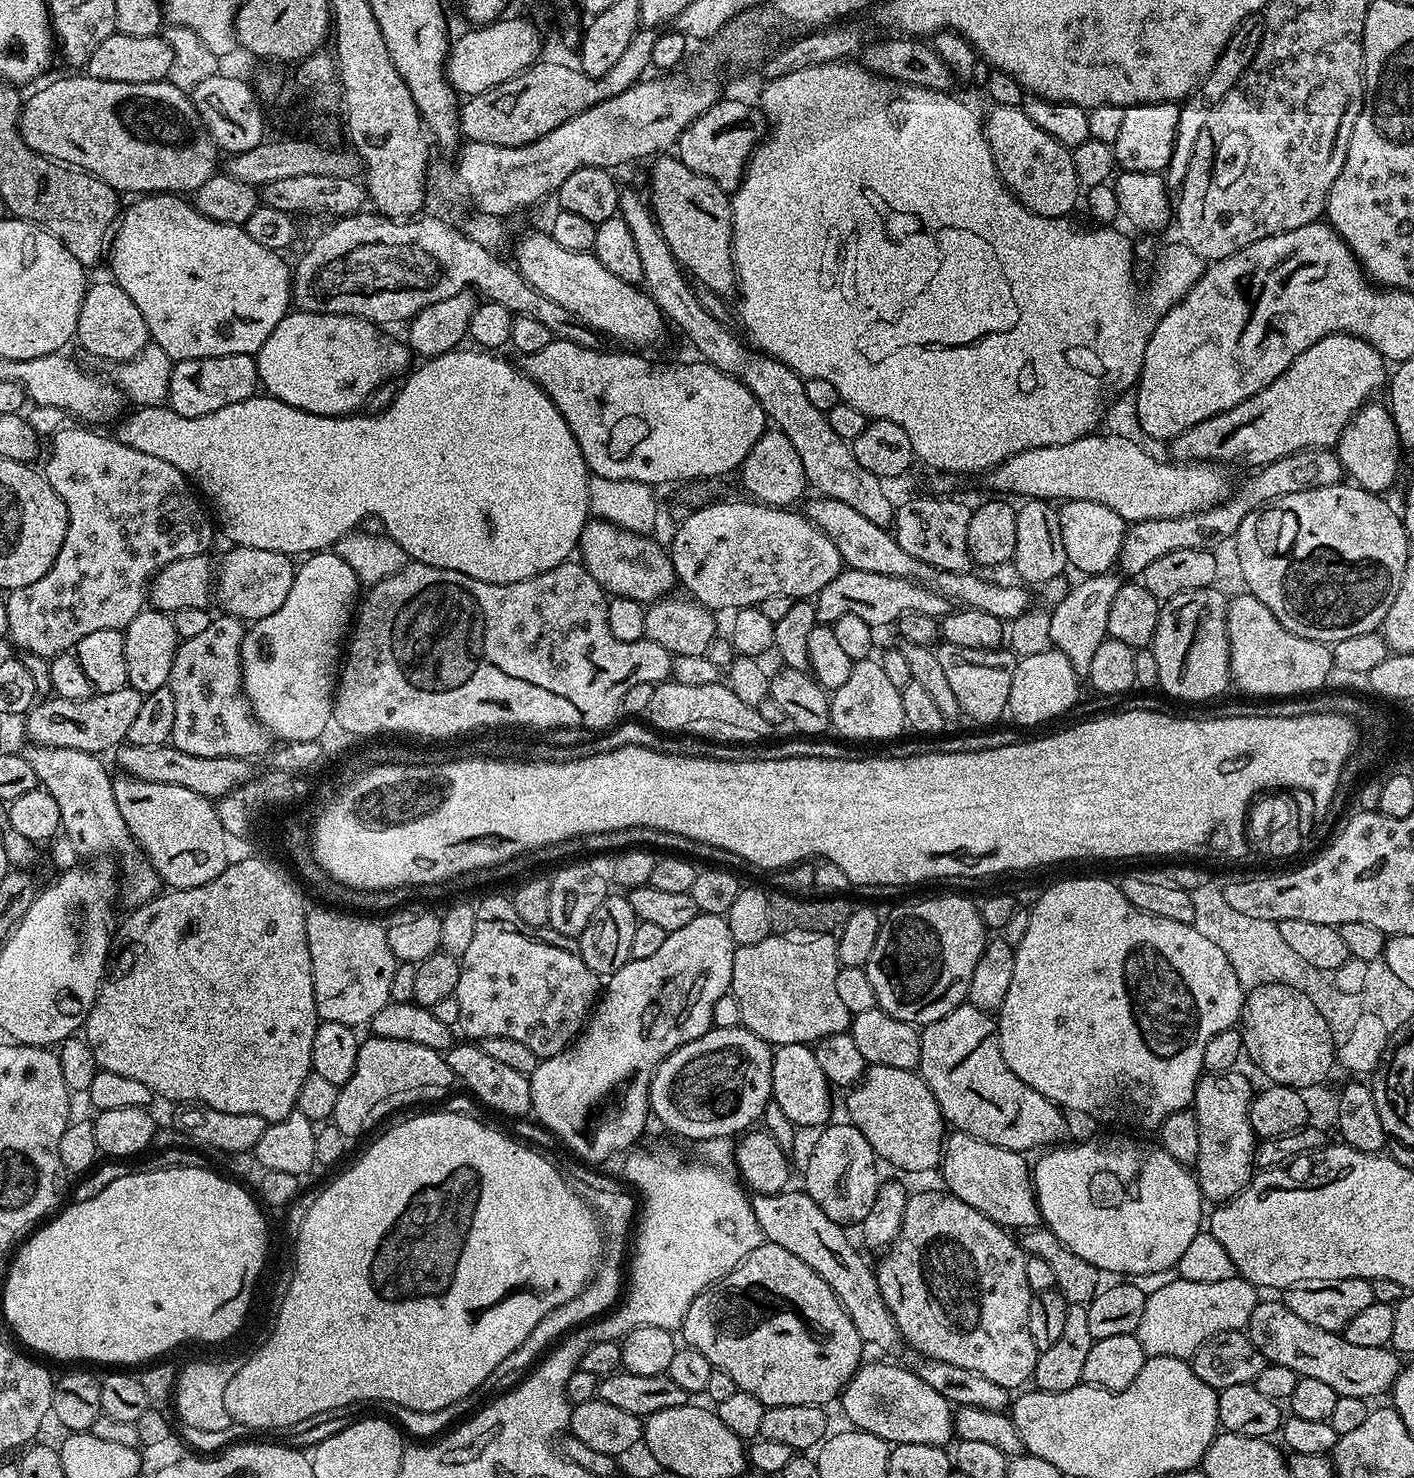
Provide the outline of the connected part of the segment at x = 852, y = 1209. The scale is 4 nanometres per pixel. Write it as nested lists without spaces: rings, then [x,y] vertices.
[[[851,1122],[843,1123],[829,1123],[819,1133],[821,1136],[817,1138],[804,1168],[802,1188],[814,1198],[814,1202],[818,1202],[818,1210],[822,1210],[826,1218],[841,1226],[859,1226],[866,1214],[870,1214],[870,1206],[874,1206],[882,1177],[876,1173],[878,1157],[870,1142],[866,1142],[864,1135]]]

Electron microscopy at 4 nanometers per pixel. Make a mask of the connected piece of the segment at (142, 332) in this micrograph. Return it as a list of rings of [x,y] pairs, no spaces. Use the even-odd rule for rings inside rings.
[[[105,278],[97,284],[89,283],[84,289],[82,304],[78,310],[78,326],[74,337],[92,356],[100,360],[127,362],[150,343],[146,318],[142,318],[138,306],[130,302],[130,294],[122,290],[111,279]]]

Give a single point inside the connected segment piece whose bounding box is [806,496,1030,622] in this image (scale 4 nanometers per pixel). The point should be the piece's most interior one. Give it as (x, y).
(862, 546)

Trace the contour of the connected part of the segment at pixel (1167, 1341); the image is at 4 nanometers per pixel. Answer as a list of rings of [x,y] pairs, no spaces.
[[[1239,1275],[1222,1282],[1190,1282],[1172,1278],[1169,1284],[1147,1293],[1142,1322],[1138,1322],[1138,1330],[1134,1335],[1138,1342],[1142,1342],[1145,1357],[1169,1356],[1188,1360],[1196,1353],[1198,1346],[1202,1346],[1202,1342],[1214,1334],[1243,1329],[1256,1303],[1256,1285]]]

